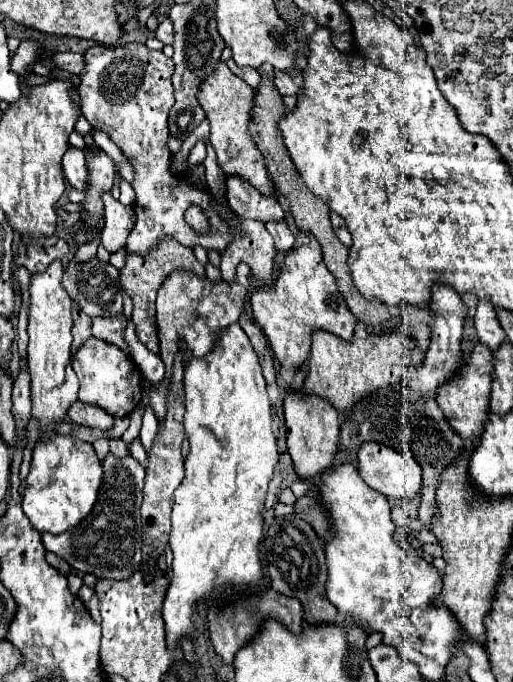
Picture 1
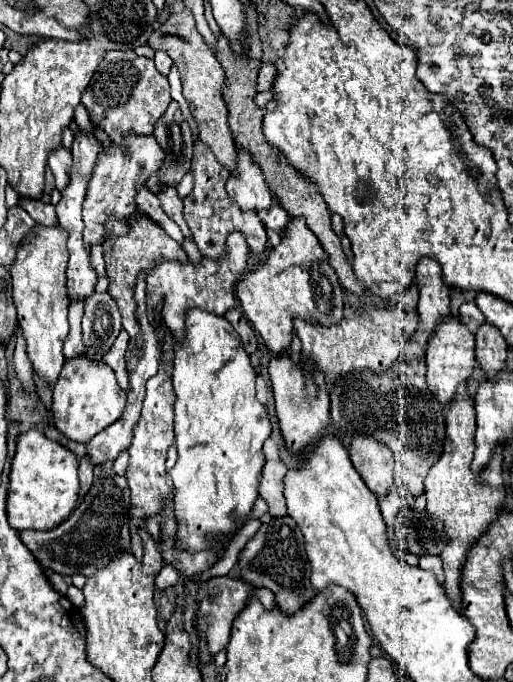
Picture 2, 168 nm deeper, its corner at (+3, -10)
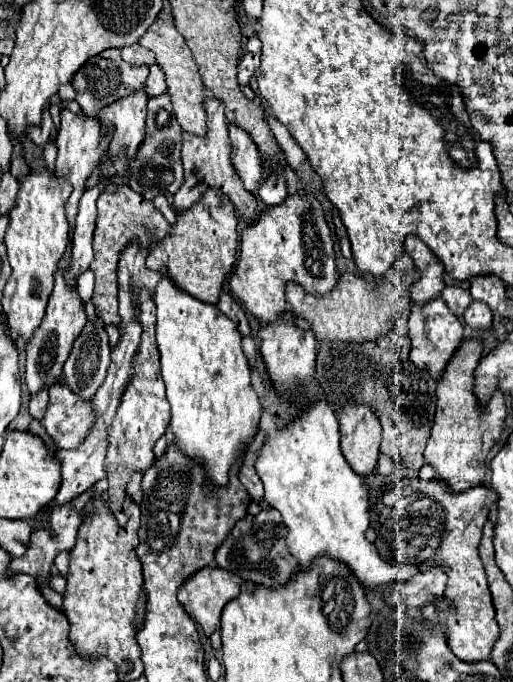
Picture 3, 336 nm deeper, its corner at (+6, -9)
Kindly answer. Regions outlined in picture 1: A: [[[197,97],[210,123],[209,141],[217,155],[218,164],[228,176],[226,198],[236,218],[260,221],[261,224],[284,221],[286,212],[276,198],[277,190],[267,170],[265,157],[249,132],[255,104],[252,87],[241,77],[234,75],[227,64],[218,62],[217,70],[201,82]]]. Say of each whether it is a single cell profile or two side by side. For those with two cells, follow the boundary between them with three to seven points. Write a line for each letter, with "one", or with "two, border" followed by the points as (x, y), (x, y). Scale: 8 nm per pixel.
A: two, border (228, 177), (231, 175), (241, 176), (262, 194), (275, 196)

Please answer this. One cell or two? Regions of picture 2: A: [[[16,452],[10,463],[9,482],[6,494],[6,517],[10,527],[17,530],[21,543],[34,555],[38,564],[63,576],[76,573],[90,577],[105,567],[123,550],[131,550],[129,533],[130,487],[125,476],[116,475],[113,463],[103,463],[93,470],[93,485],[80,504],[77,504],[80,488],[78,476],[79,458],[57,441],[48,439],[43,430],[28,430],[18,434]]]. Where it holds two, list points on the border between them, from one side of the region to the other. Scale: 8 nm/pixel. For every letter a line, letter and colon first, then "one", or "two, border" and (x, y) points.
A: two, border (77, 504), (64, 521), (49, 530), (23, 529), (17, 531)

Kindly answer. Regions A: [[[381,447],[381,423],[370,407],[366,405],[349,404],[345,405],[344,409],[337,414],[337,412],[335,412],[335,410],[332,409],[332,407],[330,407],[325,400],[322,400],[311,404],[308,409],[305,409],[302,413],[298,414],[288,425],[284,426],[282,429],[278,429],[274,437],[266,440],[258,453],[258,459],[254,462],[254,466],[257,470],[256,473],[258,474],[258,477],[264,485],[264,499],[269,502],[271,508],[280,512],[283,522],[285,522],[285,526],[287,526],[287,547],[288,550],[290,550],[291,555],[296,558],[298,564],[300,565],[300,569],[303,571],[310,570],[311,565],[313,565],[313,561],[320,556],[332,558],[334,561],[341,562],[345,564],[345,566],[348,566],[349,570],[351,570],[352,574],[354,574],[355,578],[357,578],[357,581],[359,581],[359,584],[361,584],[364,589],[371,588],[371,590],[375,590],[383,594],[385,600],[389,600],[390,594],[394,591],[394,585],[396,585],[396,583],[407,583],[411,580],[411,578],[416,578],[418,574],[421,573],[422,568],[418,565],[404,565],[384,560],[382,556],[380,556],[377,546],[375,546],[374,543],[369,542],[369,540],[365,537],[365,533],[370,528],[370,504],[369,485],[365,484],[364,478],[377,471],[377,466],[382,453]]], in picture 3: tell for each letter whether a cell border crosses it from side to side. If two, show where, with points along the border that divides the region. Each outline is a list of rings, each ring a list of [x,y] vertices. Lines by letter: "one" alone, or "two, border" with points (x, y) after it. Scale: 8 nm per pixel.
A: two, border (337, 414), (339, 444), (342, 455), (348, 465), (363, 478)

